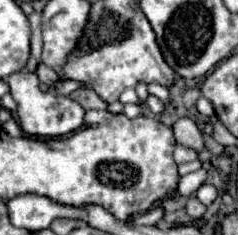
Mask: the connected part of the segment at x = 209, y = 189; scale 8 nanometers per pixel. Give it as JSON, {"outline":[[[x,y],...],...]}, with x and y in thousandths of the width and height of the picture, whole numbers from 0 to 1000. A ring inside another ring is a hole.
{"outline":[[[853,783],[853,791],[828,809],[828,843],[836,843],[861,877],[878,877],[878,868],[912,843],[912,826],[903,826],[903,791],[887,791],[887,783]]]}

